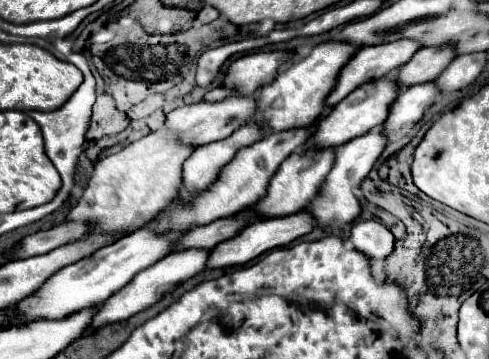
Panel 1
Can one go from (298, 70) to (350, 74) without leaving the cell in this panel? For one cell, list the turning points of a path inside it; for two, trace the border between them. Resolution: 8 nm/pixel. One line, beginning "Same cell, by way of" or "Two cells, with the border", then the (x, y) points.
Two cells, with the border (326, 106), (326, 100), (330, 97), (337, 84), (341, 69), (355, 56), (359, 49)

